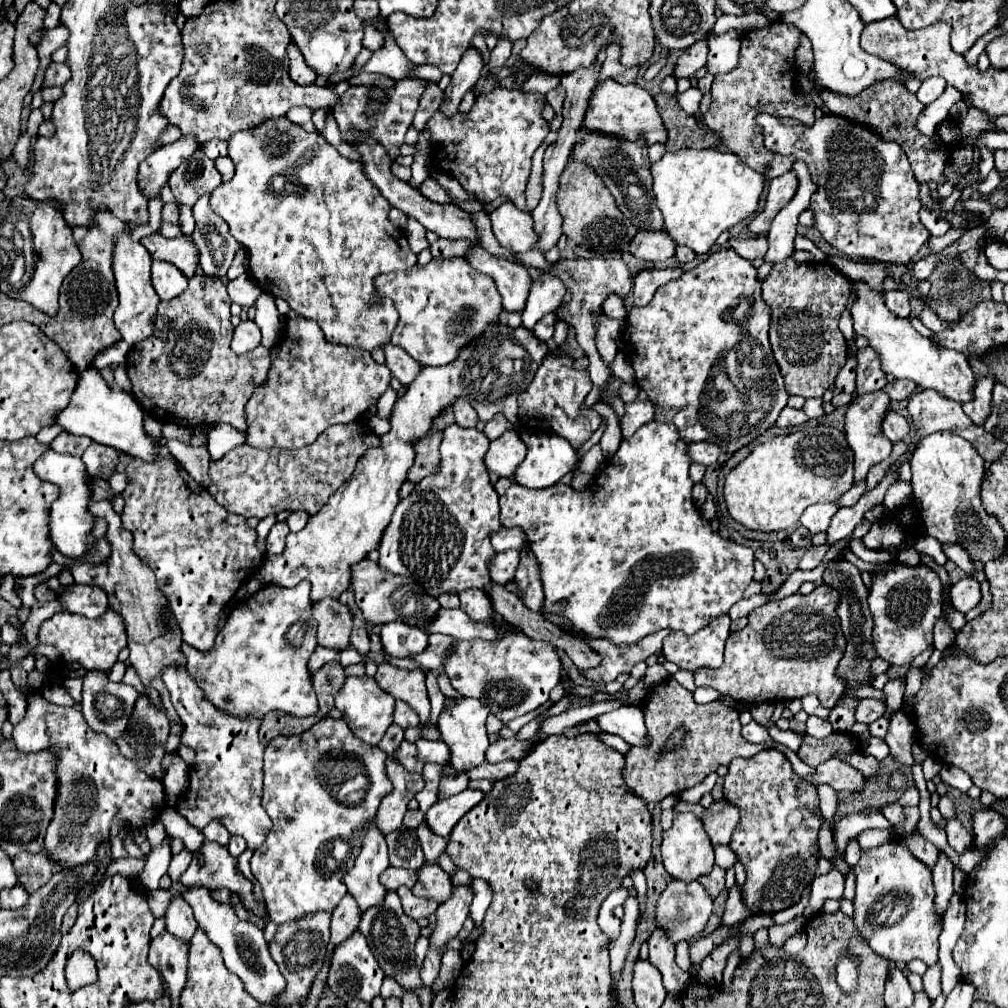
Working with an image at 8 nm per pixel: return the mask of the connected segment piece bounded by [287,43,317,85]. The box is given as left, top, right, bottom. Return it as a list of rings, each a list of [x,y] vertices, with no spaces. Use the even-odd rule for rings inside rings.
[[[291,43],[287,47],[287,57],[289,57],[289,75],[295,83],[311,85],[317,79],[317,75],[307,67],[307,63],[305,63],[305,59],[303,59],[303,55],[295,43]]]

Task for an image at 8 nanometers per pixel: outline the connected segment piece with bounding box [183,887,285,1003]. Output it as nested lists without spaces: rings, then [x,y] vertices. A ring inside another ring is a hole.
[[[189,887],[183,899],[193,907],[199,927],[221,949],[227,969],[243,981],[245,991],[253,995],[259,1003],[273,1003],[273,997],[285,989],[285,977],[281,975],[279,967],[273,963],[269,955],[263,931],[251,921],[241,921],[229,905],[215,901],[207,887]]]

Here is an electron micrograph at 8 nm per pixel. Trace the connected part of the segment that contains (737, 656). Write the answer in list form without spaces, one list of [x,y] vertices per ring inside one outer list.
[[[819,585],[817,589],[813,589],[809,595],[789,595],[781,601],[771,601],[767,605],[761,605],[757,609],[753,609],[749,613],[749,623],[745,629],[731,633],[725,645],[725,661],[721,667],[717,669],[703,669],[695,671],[695,685],[707,685],[717,689],[723,695],[731,695],[735,701],[745,703],[745,705],[753,705],[759,701],[791,701],[791,699],[799,699],[803,695],[817,695],[817,699],[821,701],[821,705],[825,707],[835,707],[839,697],[845,691],[845,679],[841,679],[837,675],[837,665],[839,659],[845,653],[845,637],[841,633],[839,627],[839,619],[835,615],[835,607],[839,601],[839,591],[827,587],[827,585]]]

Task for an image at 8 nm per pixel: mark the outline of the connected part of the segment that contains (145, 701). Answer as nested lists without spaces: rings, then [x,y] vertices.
[[[139,695],[137,703],[135,703],[135,711],[129,719],[129,725],[125,729],[125,735],[121,735],[117,739],[117,747],[121,751],[123,757],[127,757],[129,761],[135,761],[137,767],[141,767],[141,771],[145,771],[145,775],[155,777],[155,779],[163,779],[165,769],[161,765],[163,757],[165,757],[165,745],[167,745],[167,737],[169,737],[169,719],[165,717],[163,711],[159,711],[149,697]]]

